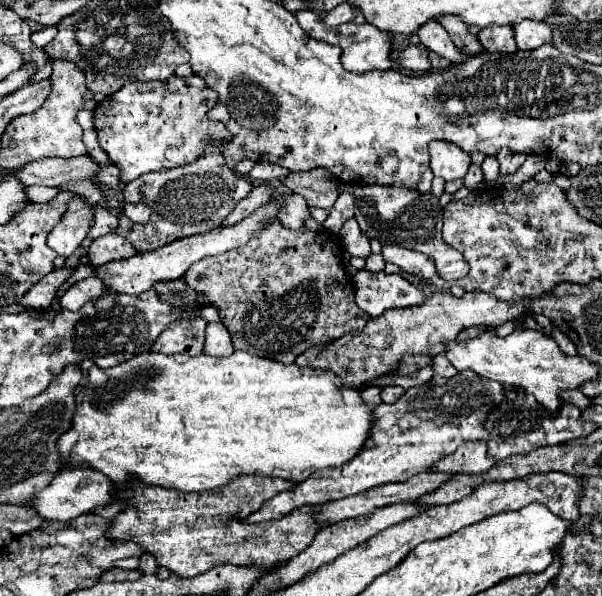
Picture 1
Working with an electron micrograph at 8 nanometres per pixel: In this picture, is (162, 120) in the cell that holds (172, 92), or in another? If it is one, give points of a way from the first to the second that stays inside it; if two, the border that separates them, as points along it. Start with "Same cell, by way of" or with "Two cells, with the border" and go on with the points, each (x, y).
Same cell, by way of (167, 106)

